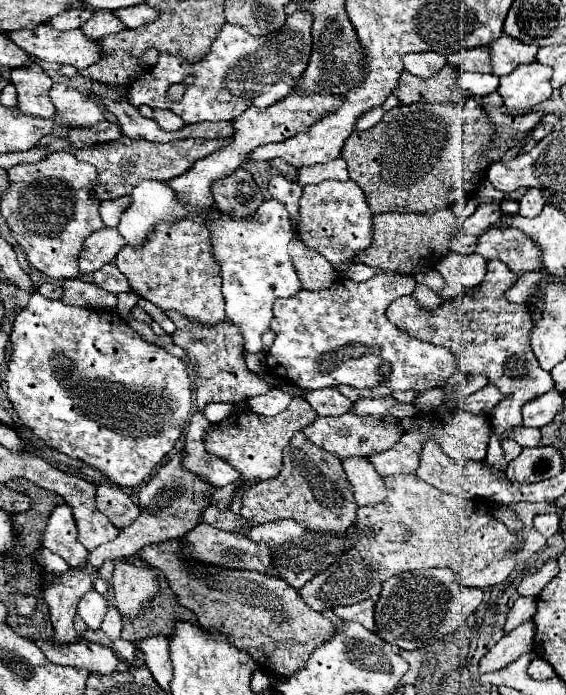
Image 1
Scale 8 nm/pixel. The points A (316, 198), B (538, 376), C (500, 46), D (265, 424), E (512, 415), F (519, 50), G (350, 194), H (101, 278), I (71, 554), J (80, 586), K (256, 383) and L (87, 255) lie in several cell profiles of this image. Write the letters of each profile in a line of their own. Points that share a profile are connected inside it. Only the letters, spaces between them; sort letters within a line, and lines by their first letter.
A G
B E
C F
D
H
I
J
K
L

